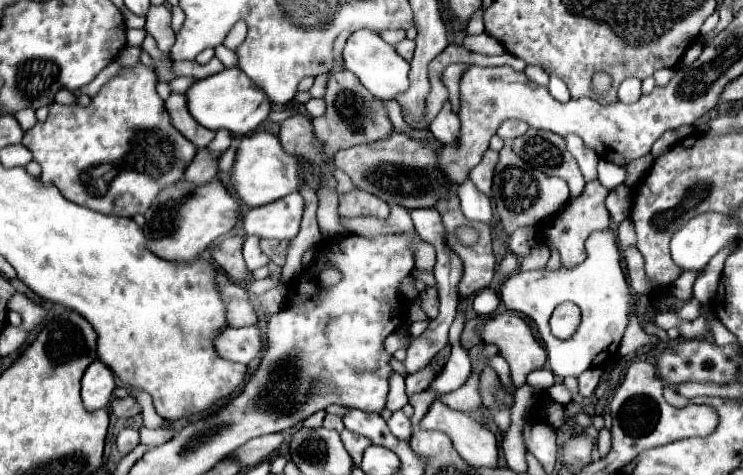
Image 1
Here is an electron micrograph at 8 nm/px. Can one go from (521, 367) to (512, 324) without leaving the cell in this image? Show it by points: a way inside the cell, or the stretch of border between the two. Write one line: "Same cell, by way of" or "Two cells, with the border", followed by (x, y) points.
Same cell, by way of (517, 346)

